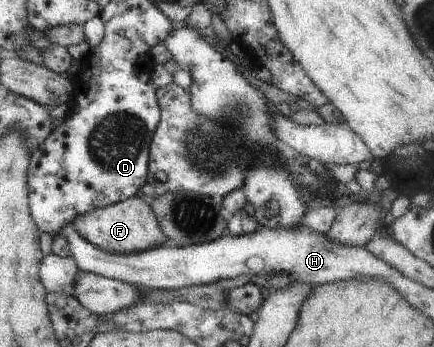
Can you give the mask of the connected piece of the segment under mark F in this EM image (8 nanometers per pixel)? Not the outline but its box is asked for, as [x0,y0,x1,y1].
[71,196,165,254]

